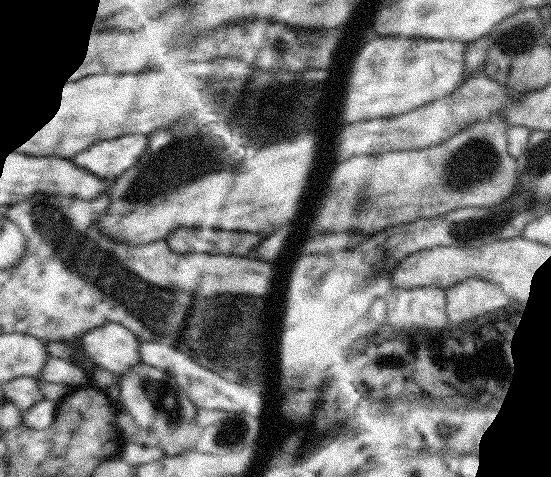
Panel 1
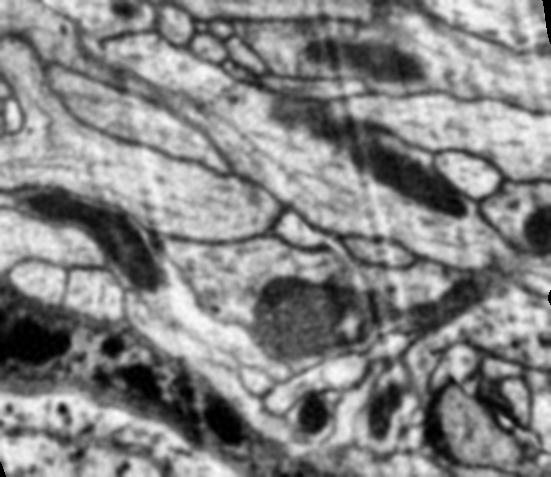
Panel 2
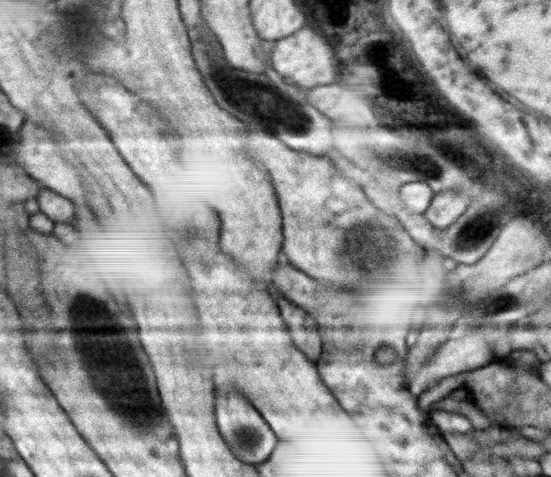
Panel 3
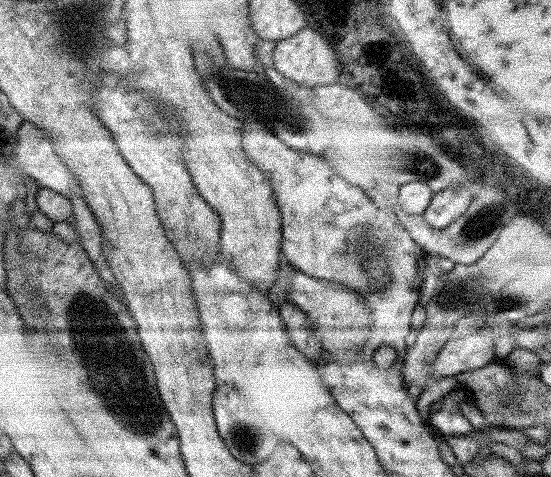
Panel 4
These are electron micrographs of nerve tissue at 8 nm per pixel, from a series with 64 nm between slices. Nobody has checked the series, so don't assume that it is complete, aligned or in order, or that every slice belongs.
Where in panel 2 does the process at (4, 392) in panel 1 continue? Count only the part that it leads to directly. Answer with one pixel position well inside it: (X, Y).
(543, 416)

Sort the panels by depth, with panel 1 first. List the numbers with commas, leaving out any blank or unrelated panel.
1, 2, 3, 4

